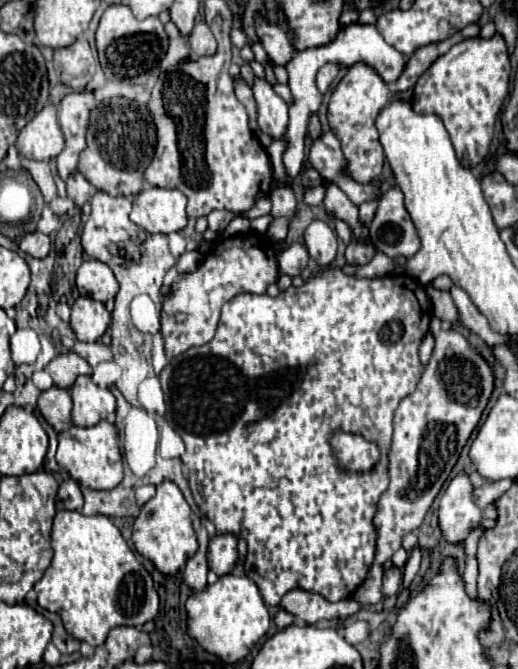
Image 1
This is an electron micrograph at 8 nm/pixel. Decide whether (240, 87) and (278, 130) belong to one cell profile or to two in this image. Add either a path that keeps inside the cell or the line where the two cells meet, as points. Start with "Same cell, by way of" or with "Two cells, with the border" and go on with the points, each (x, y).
Two cells, with the border (252, 88), (254, 98), (256, 101), (256, 108), (258, 110), (258, 130)

